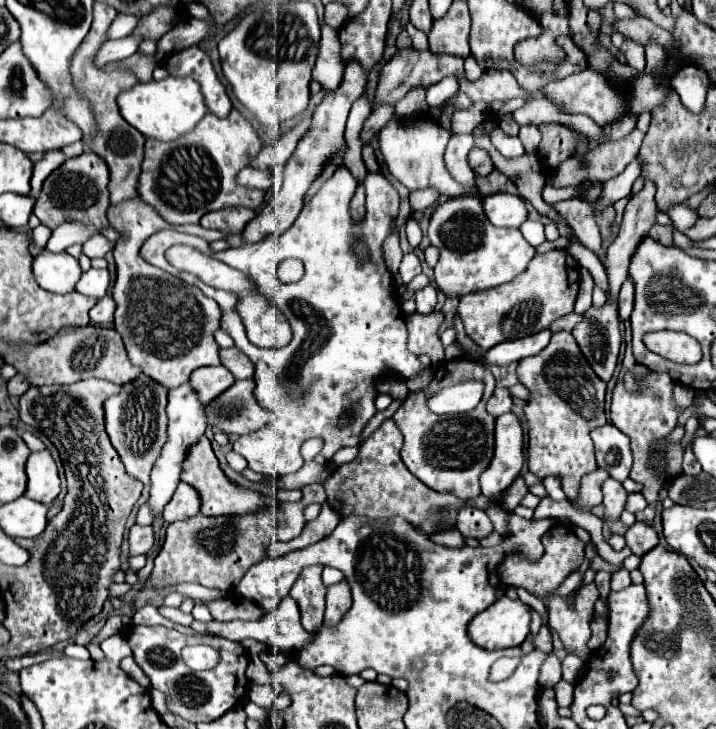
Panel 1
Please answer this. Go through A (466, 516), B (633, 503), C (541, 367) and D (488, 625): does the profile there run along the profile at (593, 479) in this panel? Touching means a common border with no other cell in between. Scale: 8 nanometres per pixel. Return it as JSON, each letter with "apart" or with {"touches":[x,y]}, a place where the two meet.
{"A":"apart","B":"apart","C":{"touches":[580,484]},"D":"apart"}

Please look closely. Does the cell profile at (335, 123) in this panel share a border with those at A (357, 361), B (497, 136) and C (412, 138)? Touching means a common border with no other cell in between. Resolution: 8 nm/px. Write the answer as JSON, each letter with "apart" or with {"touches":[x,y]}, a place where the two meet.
{"A":{"touches":[292,222]},"B":"apart","C":"apart"}

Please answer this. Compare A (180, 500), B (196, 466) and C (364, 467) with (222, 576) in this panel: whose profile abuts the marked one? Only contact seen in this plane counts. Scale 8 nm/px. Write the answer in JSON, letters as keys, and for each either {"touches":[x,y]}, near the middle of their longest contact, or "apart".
{"A":{"touches":[186,518]},"B":{"touches":[239,515]},"C":{"touches":[324,491]}}

